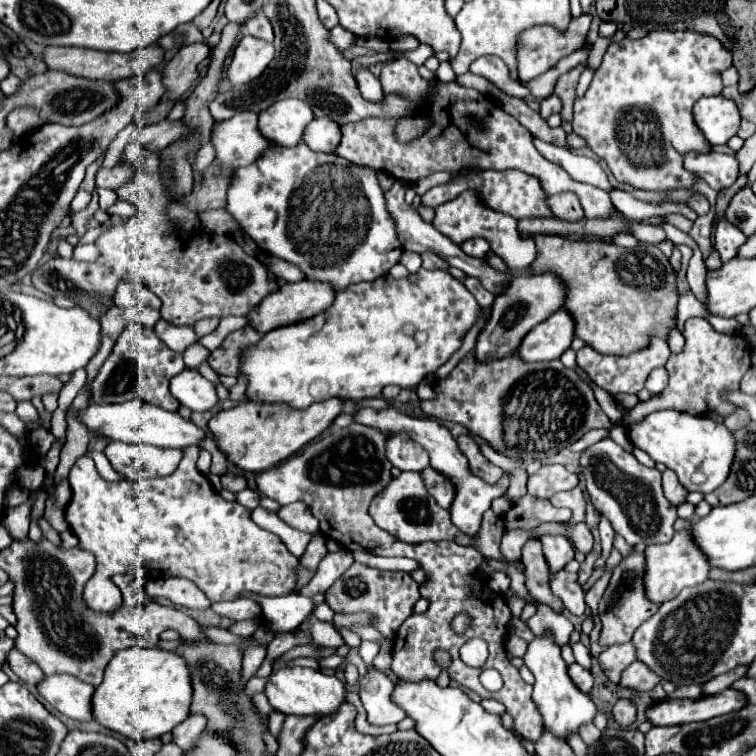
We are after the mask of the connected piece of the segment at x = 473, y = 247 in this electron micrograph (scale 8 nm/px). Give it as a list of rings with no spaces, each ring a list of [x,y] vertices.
[[[468,239],[462,243],[462,251],[466,251],[466,255],[476,255],[476,259],[484,259],[490,251],[490,243],[486,243],[486,239]]]

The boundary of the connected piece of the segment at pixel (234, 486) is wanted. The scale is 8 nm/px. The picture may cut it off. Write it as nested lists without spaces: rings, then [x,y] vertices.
[[[230,473],[222,475],[222,477],[220,477],[220,483],[222,483],[224,489],[228,489],[228,491],[232,491],[232,493],[238,493],[238,491],[242,491],[242,489],[248,487],[246,477],[242,477],[242,475],[230,475]]]

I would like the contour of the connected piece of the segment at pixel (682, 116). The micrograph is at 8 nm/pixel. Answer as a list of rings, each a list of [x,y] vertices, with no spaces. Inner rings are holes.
[[[654,30],[642,39],[622,39],[610,43],[602,65],[596,69],[588,91],[574,101],[574,133],[580,135],[588,149],[604,159],[620,183],[628,183],[640,189],[678,189],[692,187],[696,177],[684,169],[682,159],[688,151],[708,153],[704,135],[694,127],[692,105],[700,97],[722,93],[722,71],[732,65],[730,53],[718,39],[700,35],[694,31]]]

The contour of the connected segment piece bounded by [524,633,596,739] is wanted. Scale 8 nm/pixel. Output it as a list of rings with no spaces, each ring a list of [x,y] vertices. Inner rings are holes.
[[[550,633],[536,637],[528,645],[528,651],[524,655],[524,665],[536,677],[532,699],[536,701],[536,705],[542,713],[546,729],[550,729],[554,735],[566,739],[572,731],[578,731],[580,725],[592,723],[592,717],[596,715],[596,705],[588,695],[578,691],[578,687],[574,687],[574,683],[568,675],[568,665],[560,655],[560,645],[554,641],[554,637]]]

